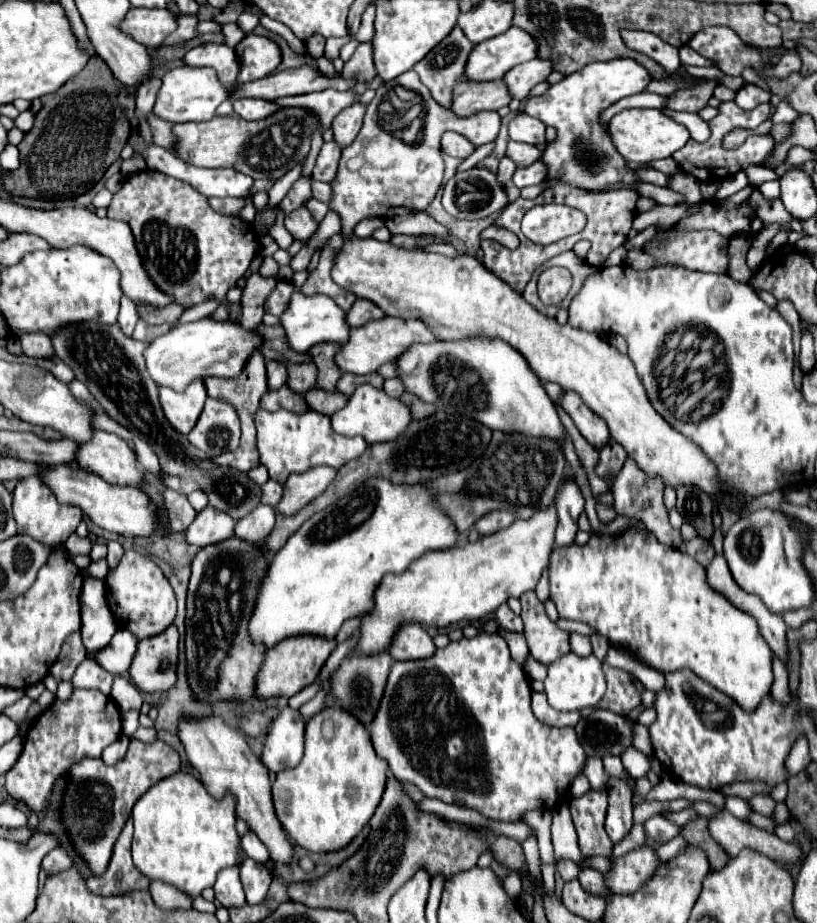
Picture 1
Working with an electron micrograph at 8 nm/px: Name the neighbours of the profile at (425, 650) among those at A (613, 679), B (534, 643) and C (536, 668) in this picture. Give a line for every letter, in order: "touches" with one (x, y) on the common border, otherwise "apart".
A: apart
B: apart
C: apart

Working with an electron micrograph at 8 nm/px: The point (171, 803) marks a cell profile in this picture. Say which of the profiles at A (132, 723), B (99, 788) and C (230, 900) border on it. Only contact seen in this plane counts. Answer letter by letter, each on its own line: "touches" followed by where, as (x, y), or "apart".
A: apart
B: touches (149, 789)
C: touches (220, 870)

